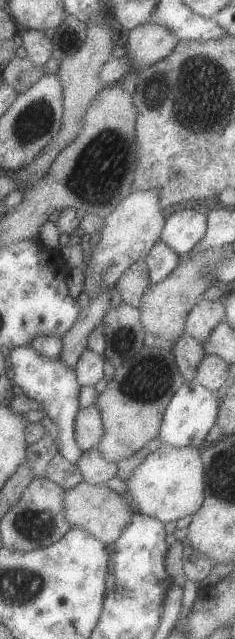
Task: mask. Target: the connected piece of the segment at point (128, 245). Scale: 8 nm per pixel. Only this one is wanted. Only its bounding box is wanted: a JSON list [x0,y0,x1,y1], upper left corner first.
[85,192,173,298]

